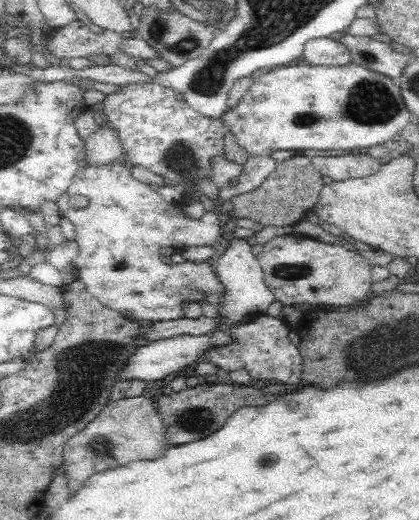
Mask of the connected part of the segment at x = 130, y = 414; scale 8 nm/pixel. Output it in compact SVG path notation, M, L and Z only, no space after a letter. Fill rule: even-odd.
M142 396L110 401L101 413L89 422L76 436L69 438L62 451L62 469L67 477L71 498L94 474L111 470L133 462L153 460L161 456L169 446L164 441L164 424L153 402Z

